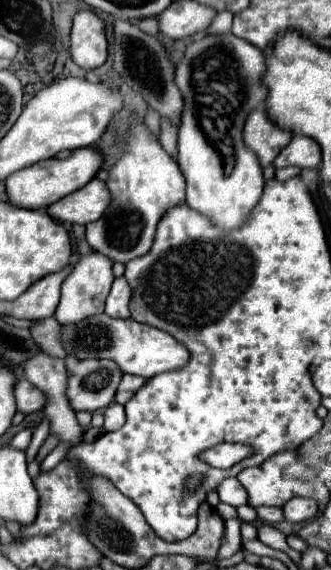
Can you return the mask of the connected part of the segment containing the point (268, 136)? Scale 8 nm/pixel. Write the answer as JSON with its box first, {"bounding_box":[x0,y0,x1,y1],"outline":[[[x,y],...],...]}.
{"bounding_box":[243,109,293,169],"outline":[[[263,109],[251,111],[243,127],[245,145],[257,155],[261,169],[273,163],[273,159],[291,141],[291,137],[293,135],[285,129],[279,129]]]}

